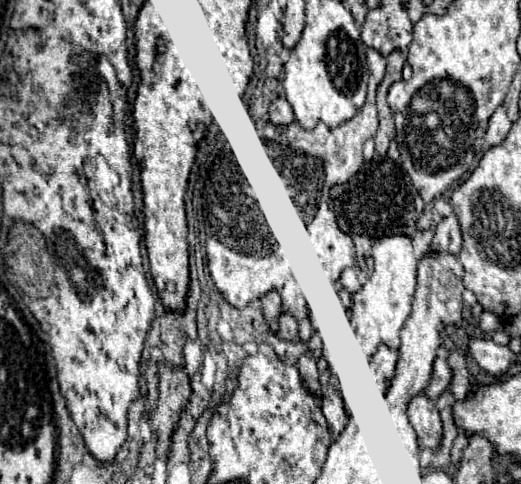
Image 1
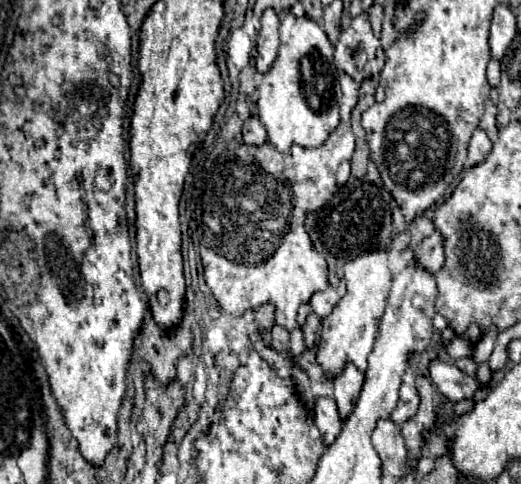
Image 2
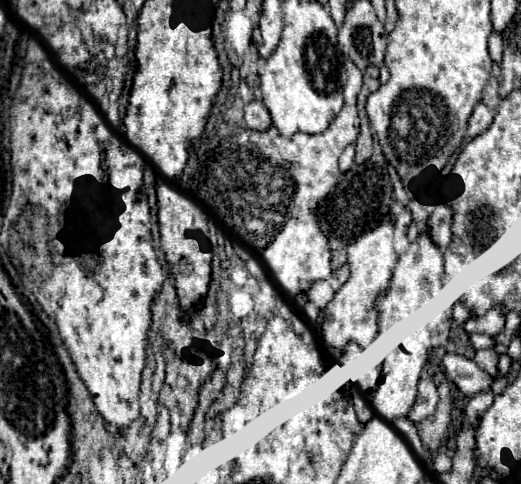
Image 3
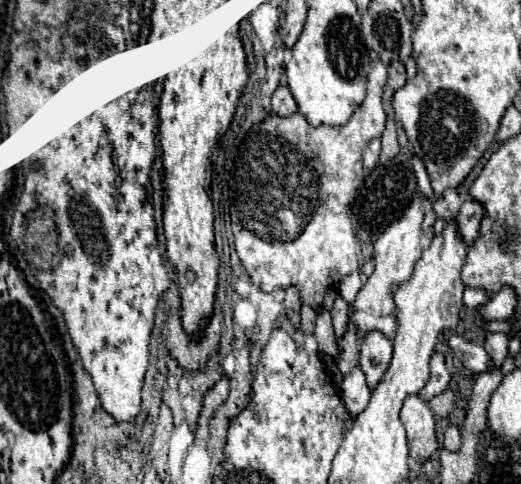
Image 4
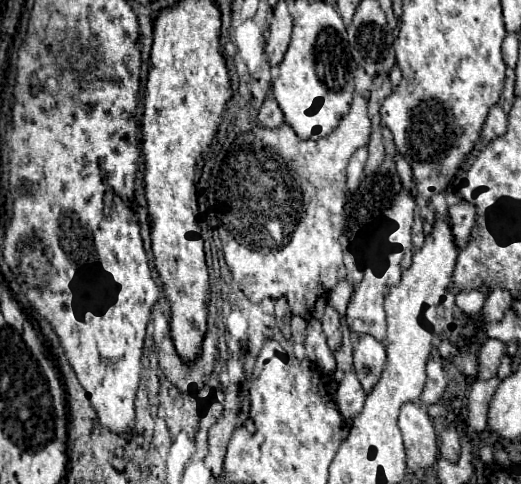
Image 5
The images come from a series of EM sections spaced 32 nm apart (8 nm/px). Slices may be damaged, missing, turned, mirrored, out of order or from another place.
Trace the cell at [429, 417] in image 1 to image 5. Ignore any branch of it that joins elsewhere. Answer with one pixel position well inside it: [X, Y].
[418, 432]

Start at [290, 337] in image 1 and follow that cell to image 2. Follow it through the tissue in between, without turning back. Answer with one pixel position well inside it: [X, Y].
[280, 334]

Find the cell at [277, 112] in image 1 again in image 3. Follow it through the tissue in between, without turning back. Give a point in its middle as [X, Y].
[258, 117]

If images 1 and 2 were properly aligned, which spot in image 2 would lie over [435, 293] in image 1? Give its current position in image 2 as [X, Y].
[404, 317]

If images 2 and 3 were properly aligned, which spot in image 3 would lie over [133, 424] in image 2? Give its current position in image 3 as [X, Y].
[156, 396]

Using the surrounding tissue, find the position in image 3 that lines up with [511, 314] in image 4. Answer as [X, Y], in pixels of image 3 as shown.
[503, 327]

